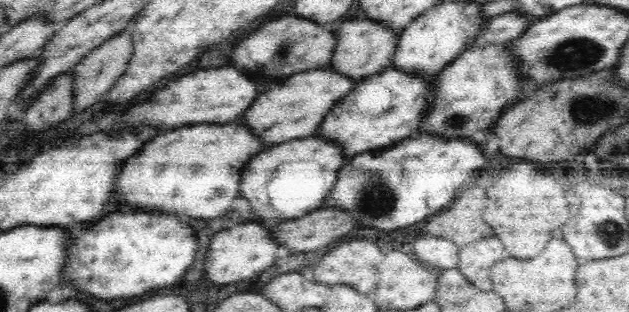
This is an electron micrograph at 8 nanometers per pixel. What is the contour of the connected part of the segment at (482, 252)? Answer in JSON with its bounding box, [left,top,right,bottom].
[458,236,504,291]

